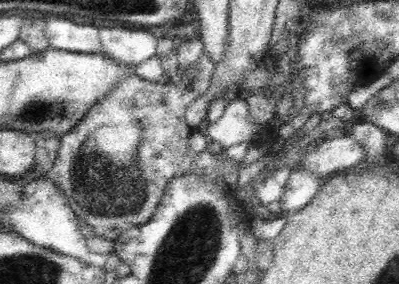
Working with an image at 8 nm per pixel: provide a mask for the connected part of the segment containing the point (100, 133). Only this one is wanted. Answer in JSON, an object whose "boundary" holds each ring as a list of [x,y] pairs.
{"boundary":[[[204,52],[185,70],[178,86],[170,82],[149,82],[132,72],[121,79],[110,93],[96,100],[94,106],[84,114],[84,118],[61,136],[59,151],[52,166],[47,169],[45,178],[52,180],[63,192],[76,216],[86,220],[94,229],[92,234],[111,243],[120,233],[148,222],[166,185],[175,176],[194,173],[200,175],[202,181],[208,185],[216,183],[216,166],[220,165],[222,157],[210,153],[209,150],[190,150],[189,138],[194,129],[184,119],[190,103],[206,93],[214,82],[216,67],[217,64]]]}

